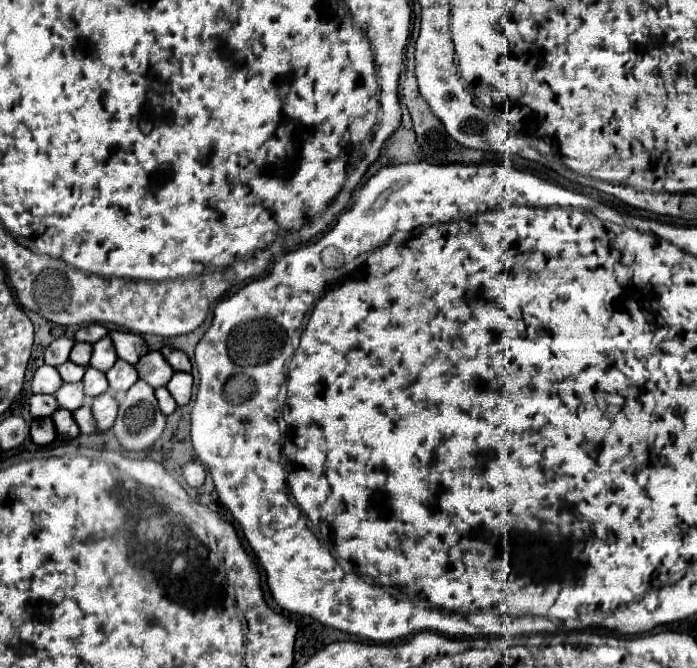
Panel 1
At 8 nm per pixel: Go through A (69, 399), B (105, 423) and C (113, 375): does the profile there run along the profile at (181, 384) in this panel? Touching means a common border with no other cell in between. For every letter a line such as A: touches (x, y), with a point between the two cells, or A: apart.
A: apart
B: apart
C: apart

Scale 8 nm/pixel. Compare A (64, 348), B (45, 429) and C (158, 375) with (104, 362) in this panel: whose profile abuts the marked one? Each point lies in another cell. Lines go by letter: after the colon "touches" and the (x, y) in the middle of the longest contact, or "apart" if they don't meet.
A: apart
B: apart
C: apart

